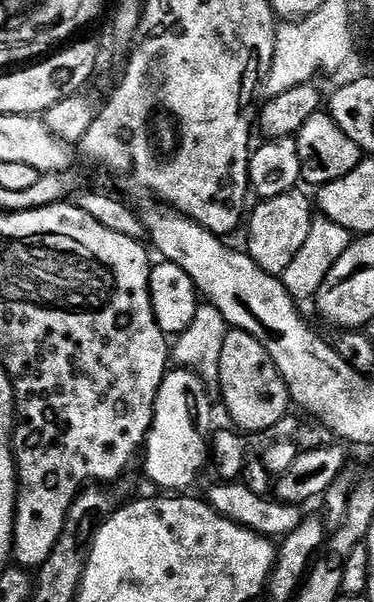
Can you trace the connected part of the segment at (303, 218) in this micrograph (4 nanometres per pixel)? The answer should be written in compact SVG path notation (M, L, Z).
M298 190L286 191L272 199L256 202L255 212L247 223L247 244L245 250L257 266L270 275L282 277L289 261L297 255L311 228L313 203L310 198L299 195Z

